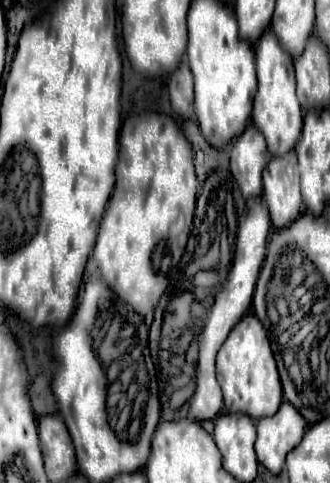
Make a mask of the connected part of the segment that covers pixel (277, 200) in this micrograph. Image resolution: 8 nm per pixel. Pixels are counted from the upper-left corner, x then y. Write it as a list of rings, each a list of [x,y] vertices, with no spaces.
[[[288,151],[282,157],[272,157],[264,169],[264,199],[272,215],[272,225],[284,227],[300,215],[300,175],[296,167],[296,151]]]

